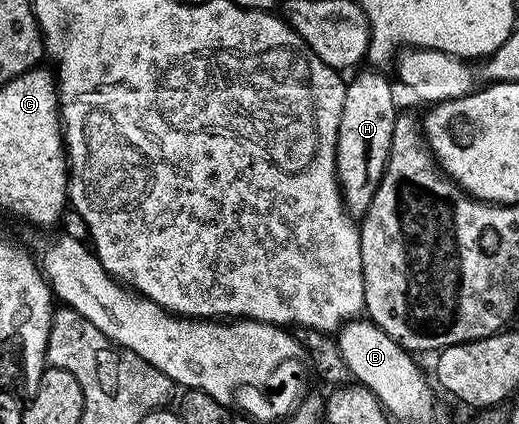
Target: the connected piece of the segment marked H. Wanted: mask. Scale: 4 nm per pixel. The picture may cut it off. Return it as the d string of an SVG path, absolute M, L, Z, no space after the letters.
M371 69L371 70L375 70L375 71L360 70L358 73L355 73L355 74L360 73L360 75L355 75L352 77L352 79L348 78L346 80L347 88L345 89L345 105L341 105L341 125L337 125L337 177L339 178L339 192L341 192L341 194L343 195L343 204L347 206L348 215L352 217L361 217L369 209L369 201L373 201L373 193L377 193L377 185L381 185L381 177L385 173L385 165L389 161L389 153L391 152L391 146L393 145L393 125L395 124L395 116L397 114L397 108L395 108L395 91L393 88L391 88L390 81L387 80L386 77L383 76L381 72L379 72L382 70L379 69Z

